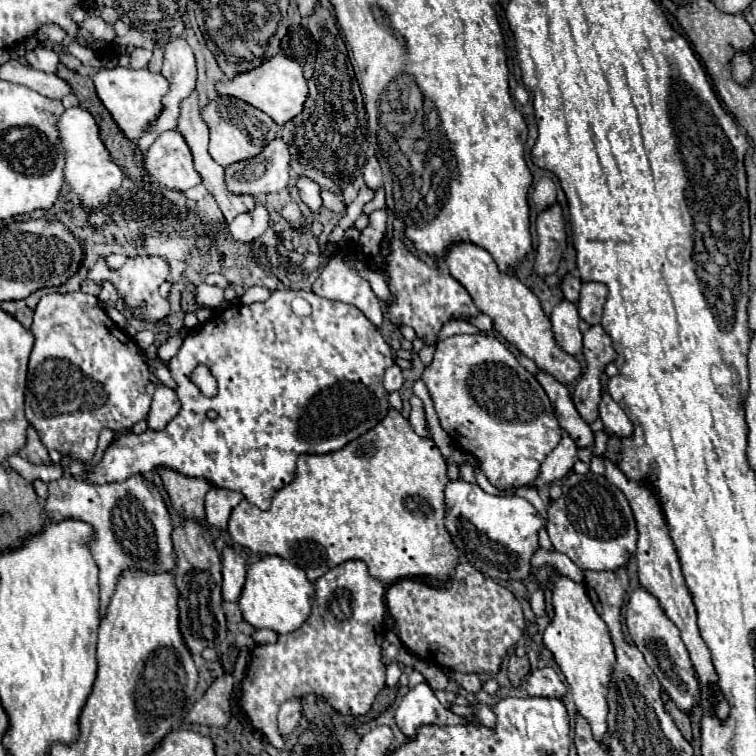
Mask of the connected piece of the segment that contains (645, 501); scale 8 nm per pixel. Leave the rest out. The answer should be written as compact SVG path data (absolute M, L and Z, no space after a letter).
M604 430L599 431L595 436L595 445L593 448L593 454L602 457L606 467L606 477L608 481L612 481L628 499L632 511L634 511L634 517L636 517L636 525L638 525L638 549L636 549L636 559L638 559L638 577L640 577L640 585L644 589L648 589L662 605L664 613L674 621L674 625L680 629L680 635L682 635L682 641L690 653L690 659L694 663L694 669L700 677L700 683L708 685L708 683L716 683L716 673L714 673L714 667L712 667L712 661L710 661L710 653L708 653L708 647L704 645L700 633L698 633L698 625L696 625L696 609L694 609L694 603L692 603L692 597L690 597L690 591L684 583L684 577L682 577L682 571L680 571L680 561L678 561L678 555L676 555L676 547L668 535L668 529L666 529L666 521L664 521L664 515L660 511L660 503L658 499L654 497L652 489L644 483L636 483L636 481L630 481L624 477L624 473L612 463L609 459L604 457L604 451L606 450L606 443L608 435Z

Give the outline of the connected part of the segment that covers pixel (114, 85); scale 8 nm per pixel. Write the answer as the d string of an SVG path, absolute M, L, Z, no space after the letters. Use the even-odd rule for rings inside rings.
M116 67L116 69L100 69L94 75L94 87L100 101L104 103L104 107L108 109L120 131L132 141L138 139L144 133L146 125L154 121L162 111L160 99L168 91L168 85L170 83L160 73L152 73L148 69Z

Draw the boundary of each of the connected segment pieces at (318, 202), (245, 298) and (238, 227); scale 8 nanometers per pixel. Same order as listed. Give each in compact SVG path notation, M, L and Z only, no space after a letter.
M298 177L298 191L300 191L300 197L302 197L304 205L312 213L320 213L320 209L322 209L322 197L320 197L318 183L314 183L314 181L306 179L306 177Z
M250 287L242 297L240 297L240 303L256 303L256 301L266 301L268 297L272 295L272 291L264 289L264 287Z
M256 203L256 209L252 213L238 215L230 225L228 231L238 243L252 243L258 239L268 227L268 211L262 203Z

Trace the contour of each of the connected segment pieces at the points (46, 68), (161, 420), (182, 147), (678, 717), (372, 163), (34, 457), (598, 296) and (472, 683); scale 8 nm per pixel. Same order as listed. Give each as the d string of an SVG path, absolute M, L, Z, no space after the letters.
M38 47L34 51L26 51L26 61L44 73L56 73L58 67L58 53L48 47Z
M158 385L154 391L154 401L148 413L148 427L150 429L164 429L172 417L180 413L180 401L176 397L176 391L168 385Z
M178 131L162 133L144 157L146 175L162 189L186 191L200 183L200 175L192 165L192 153Z
M662 689L662 699L664 699L664 707L666 707L666 711L672 715L676 727L682 731L682 735L684 735L688 741L692 741L692 729L690 729L690 719L688 719L688 715L676 707L676 703L670 699L670 695L668 695L664 689Z
M370 157L366 161L366 167L364 167L364 181L370 189L378 189L382 187L382 171L380 171L380 163L376 161L376 157Z
M30 425L28 431L26 431L26 445L18 451L20 457L28 459L30 463L34 465L48 465L50 463L50 457L48 457L48 451L46 447L42 445L42 441L38 439L36 435L36 429Z
M582 283L580 299L576 303L580 319L584 319L586 323L592 323L592 325L600 323L604 303L606 303L606 293L608 291L602 283Z
M454 671L450 677L452 677L460 687L464 687L464 689L470 691L470 693L476 693L476 691L482 687L482 681L480 681L478 675L474 675L474 673L458 673L458 671Z

